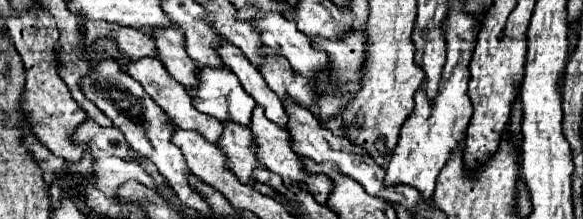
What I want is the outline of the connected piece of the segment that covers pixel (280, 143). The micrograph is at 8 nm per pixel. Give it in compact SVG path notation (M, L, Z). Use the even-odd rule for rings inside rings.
M255 105L253 109L253 115L251 115L251 125L249 125L251 133L253 133L253 141L255 141L255 147L257 147L257 157L259 157L259 163L263 167L267 167L269 171L281 175L283 183L287 187L295 185L295 187L301 187L301 189L307 189L317 203L325 203L327 197L329 197L329 191L331 191L331 179L327 175L311 175L303 169L303 163L299 159L299 155L293 153L291 149L291 141L289 141L289 135L285 129L281 129L279 125L275 125L273 121L269 121L263 113L263 107L261 105Z

